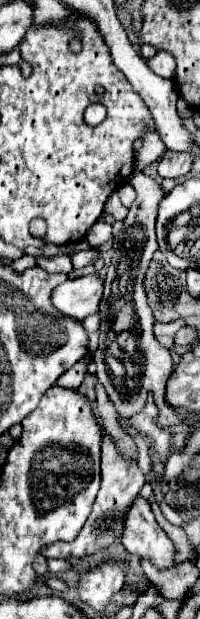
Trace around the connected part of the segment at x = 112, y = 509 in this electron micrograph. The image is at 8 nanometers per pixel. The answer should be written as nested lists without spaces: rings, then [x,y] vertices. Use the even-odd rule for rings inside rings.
[[[104,437],[104,443],[102,443],[102,487],[98,491],[98,497],[94,501],[94,507],[92,507],[92,513],[86,521],[86,525],[82,527],[80,535],[70,541],[70,543],[54,543],[50,545],[42,555],[50,557],[50,559],[68,559],[68,557],[74,557],[74,559],[80,559],[84,555],[94,555],[98,551],[104,551],[108,549],[108,545],[114,545],[116,541],[122,539],[122,529],[124,529],[124,521],[126,521],[126,513],[130,511],[130,505],[136,501],[136,497],[140,495],[140,489],[146,481],[146,477],[142,475],[142,471],[138,469],[138,465],[134,463],[126,463],[110,437]]]

